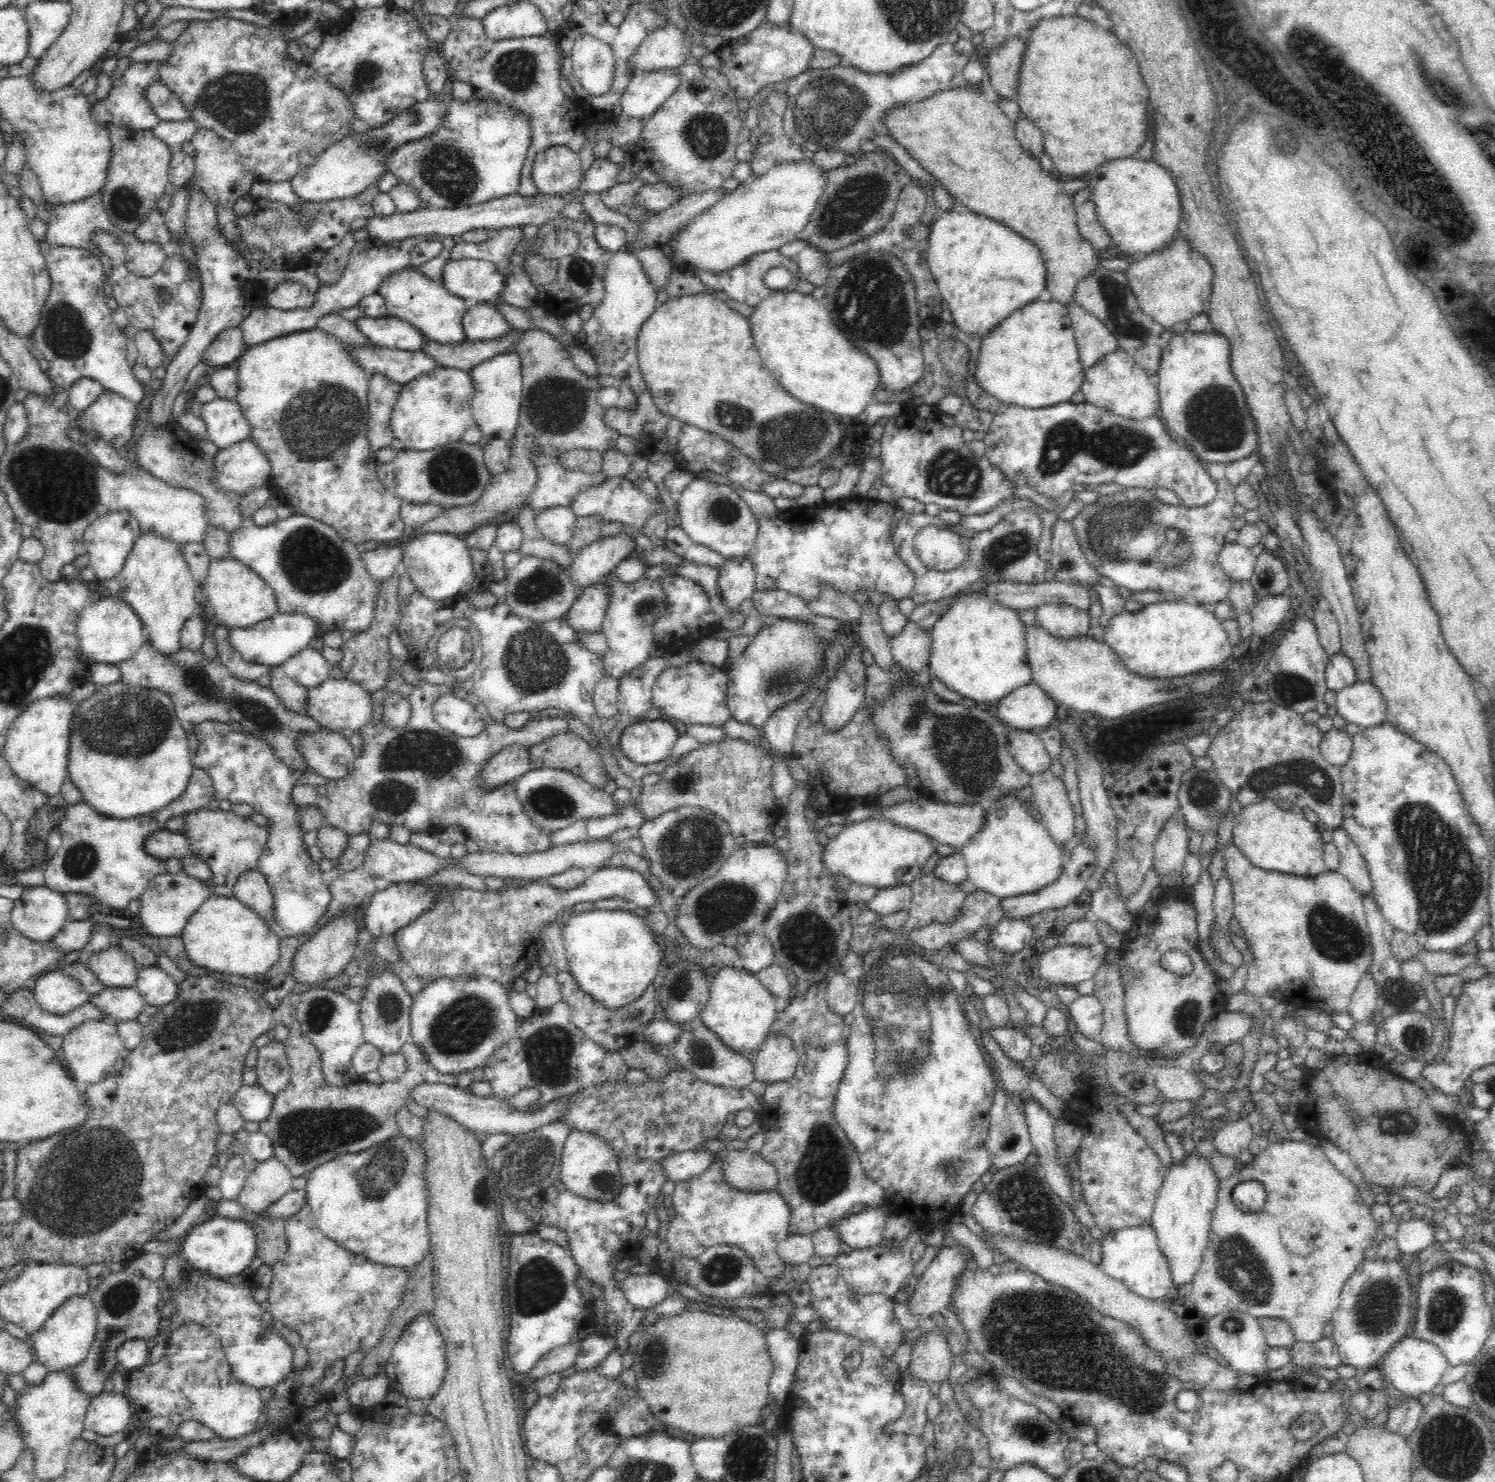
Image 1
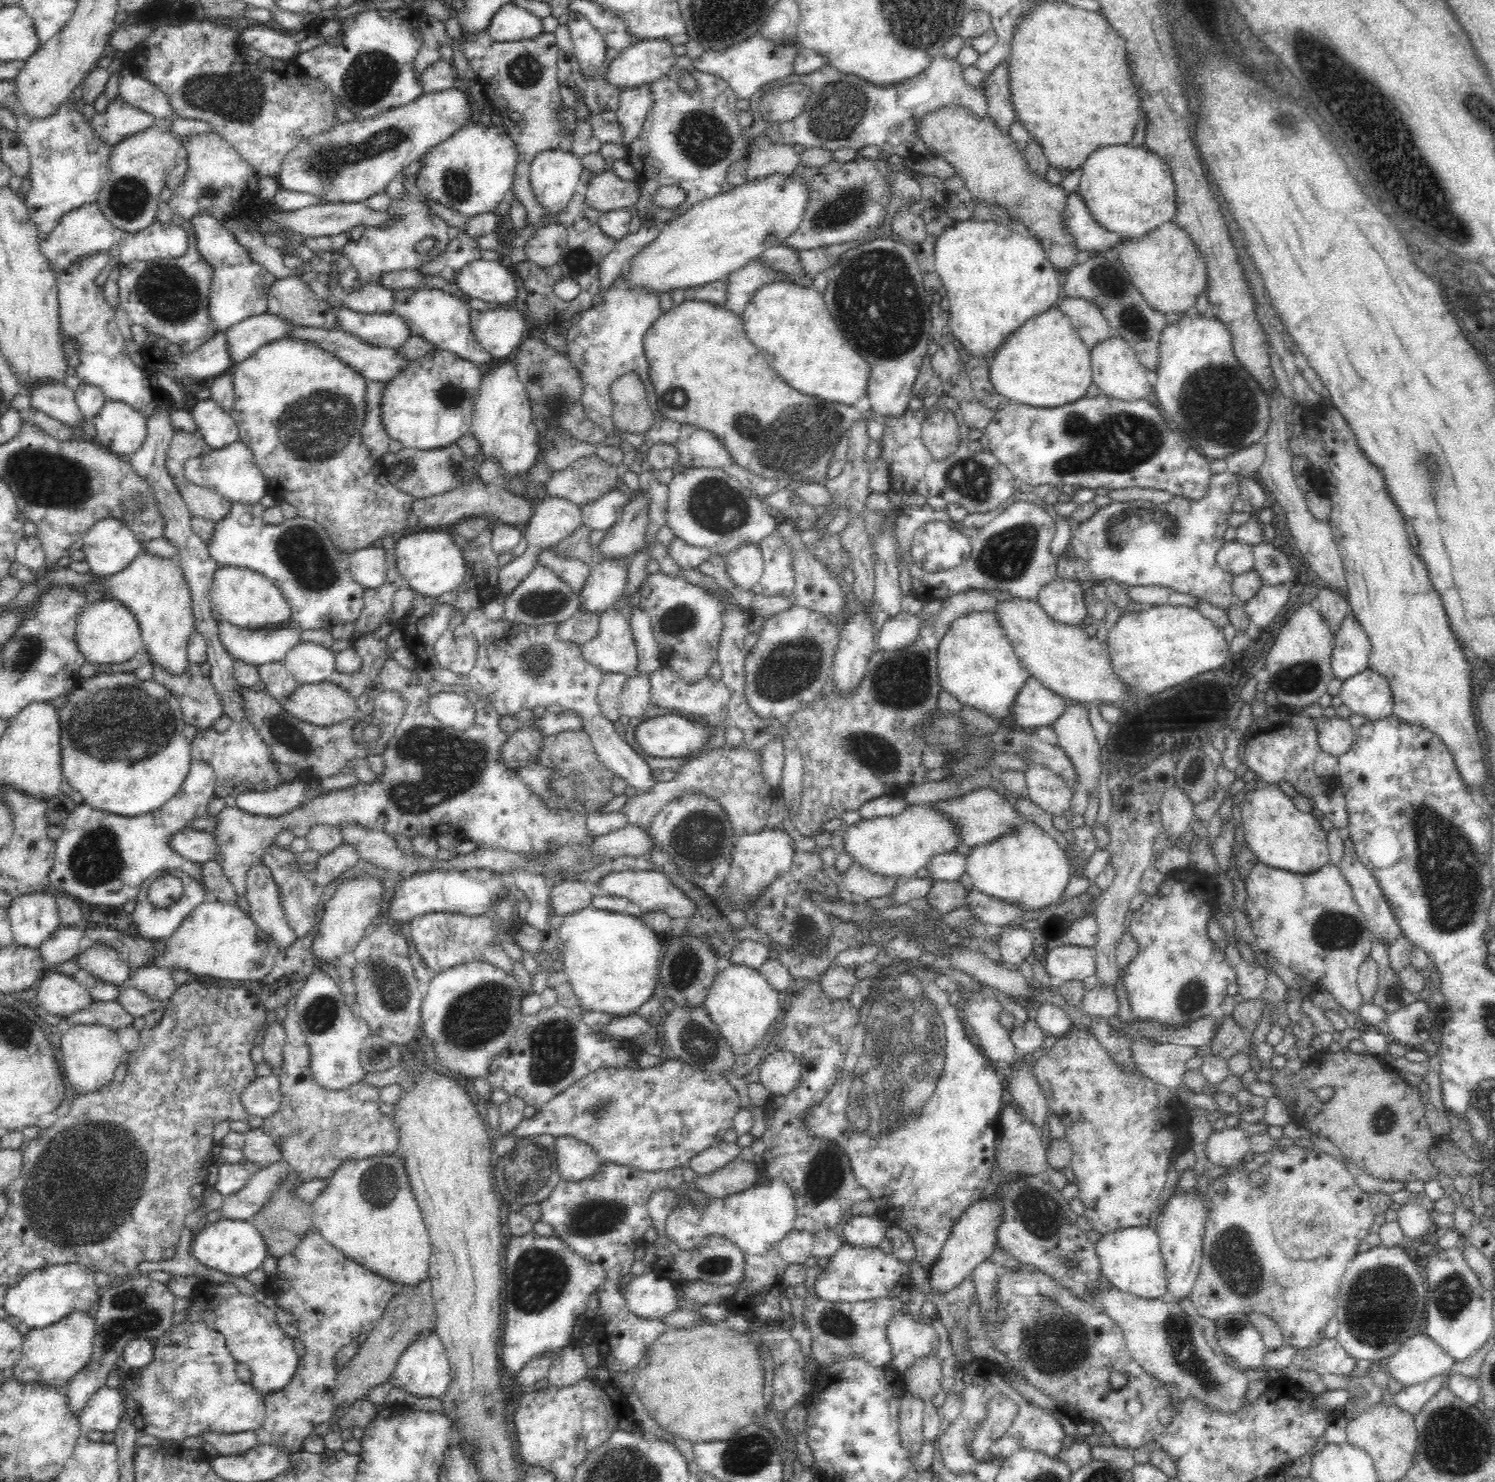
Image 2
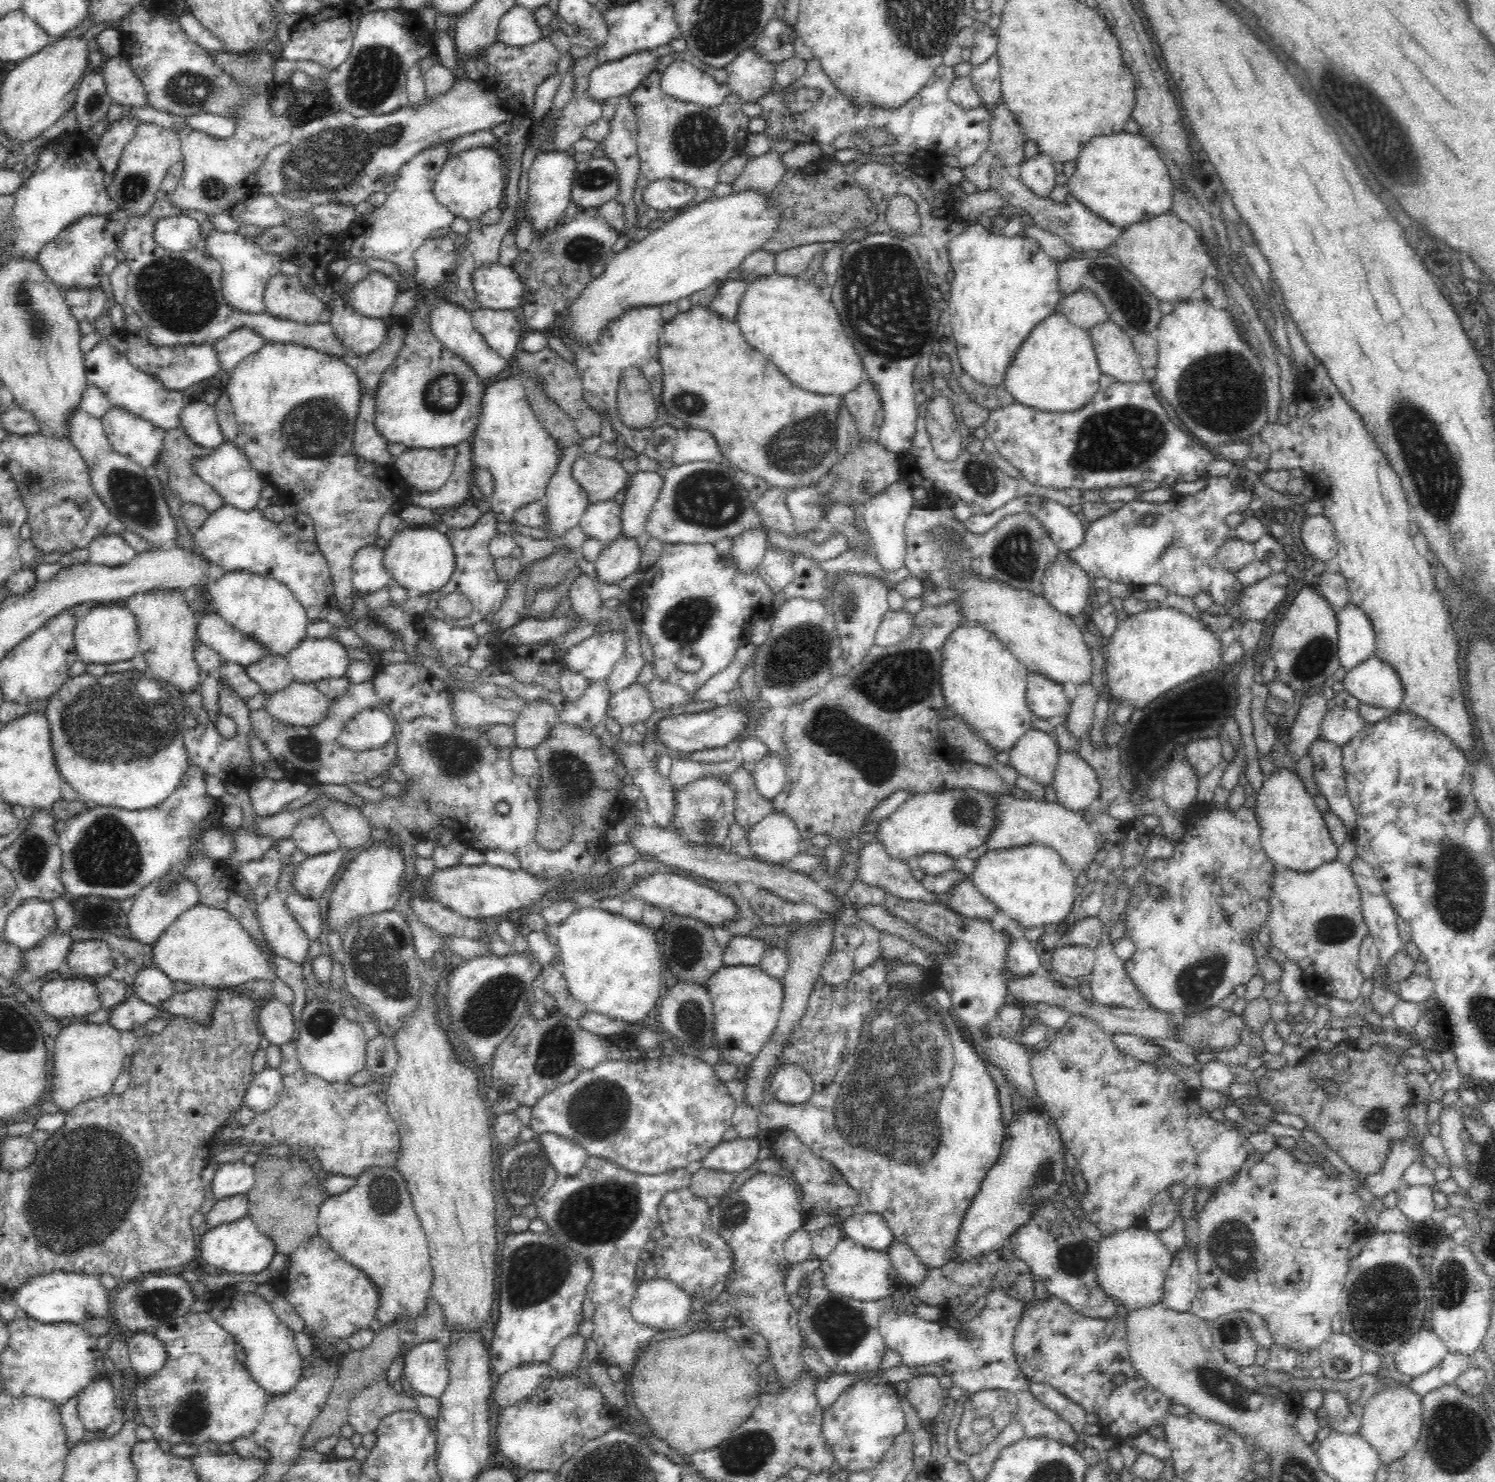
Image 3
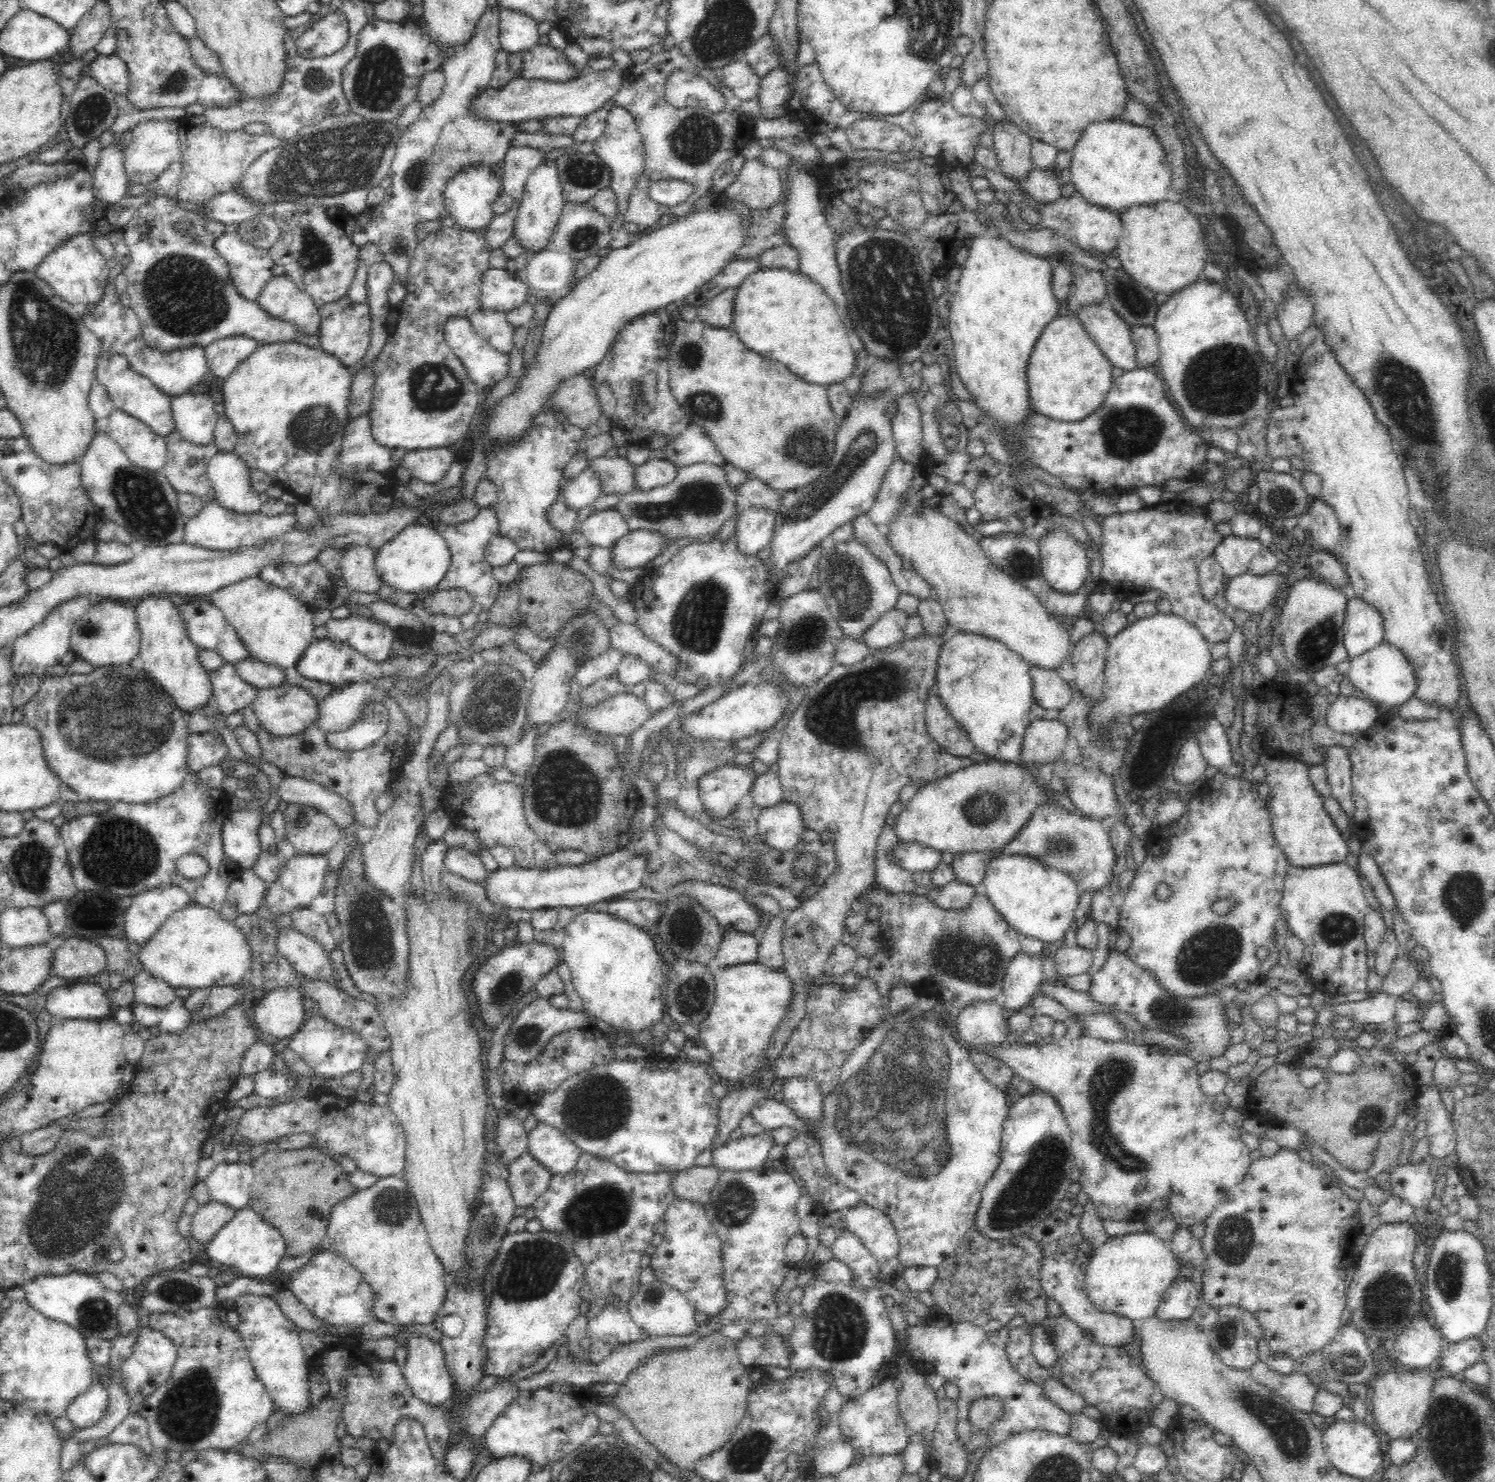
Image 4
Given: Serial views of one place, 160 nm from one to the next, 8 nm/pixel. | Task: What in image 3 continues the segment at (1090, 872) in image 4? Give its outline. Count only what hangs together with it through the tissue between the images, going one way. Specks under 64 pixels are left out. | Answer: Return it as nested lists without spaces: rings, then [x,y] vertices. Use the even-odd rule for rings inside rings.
[[[1010,795],[996,796],[995,805],[998,806],[998,823],[986,841],[988,850],[1002,852],[1026,847],[1028,844],[1040,844],[1052,848],[1076,872],[1084,872],[1088,864],[1095,860],[1098,842],[1080,812],[1067,810],[1058,803],[1050,804],[1033,798],[1022,800]]]

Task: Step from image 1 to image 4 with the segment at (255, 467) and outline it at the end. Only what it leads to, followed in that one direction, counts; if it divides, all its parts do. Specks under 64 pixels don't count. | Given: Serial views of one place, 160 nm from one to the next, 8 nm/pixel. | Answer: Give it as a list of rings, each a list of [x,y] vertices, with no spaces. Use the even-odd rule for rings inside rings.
[[[218,452],[207,467],[214,499],[234,514],[260,513],[263,498],[251,485],[250,469],[235,453]]]

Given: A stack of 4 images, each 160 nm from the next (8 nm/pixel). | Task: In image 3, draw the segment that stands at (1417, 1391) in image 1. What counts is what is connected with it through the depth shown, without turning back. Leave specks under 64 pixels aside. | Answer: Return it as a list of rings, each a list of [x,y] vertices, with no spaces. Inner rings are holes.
[[[1421,1329],[1420,1332],[1409,1336],[1408,1341],[1405,1341],[1392,1357],[1395,1369],[1408,1381],[1436,1368],[1446,1354],[1446,1346],[1439,1336],[1433,1330]]]

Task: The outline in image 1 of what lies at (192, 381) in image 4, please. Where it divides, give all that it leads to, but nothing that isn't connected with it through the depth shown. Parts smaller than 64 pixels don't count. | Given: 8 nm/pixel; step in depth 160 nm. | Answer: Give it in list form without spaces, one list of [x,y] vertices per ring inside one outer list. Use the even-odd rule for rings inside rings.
[[[228,328],[219,333],[219,336],[210,344],[204,352],[204,364],[208,364],[207,369],[222,369],[225,365],[232,364],[238,359],[246,347],[243,342],[242,332],[239,328]]]

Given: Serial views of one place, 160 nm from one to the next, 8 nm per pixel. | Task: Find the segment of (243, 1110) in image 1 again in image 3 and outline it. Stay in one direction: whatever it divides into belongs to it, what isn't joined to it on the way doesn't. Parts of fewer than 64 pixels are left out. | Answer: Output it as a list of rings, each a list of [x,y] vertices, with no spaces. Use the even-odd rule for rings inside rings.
[[[265,1067],[262,1072],[254,1074],[253,1079],[243,1096],[243,1104],[254,1112],[266,1112],[277,1103],[283,1092],[282,1073]]]

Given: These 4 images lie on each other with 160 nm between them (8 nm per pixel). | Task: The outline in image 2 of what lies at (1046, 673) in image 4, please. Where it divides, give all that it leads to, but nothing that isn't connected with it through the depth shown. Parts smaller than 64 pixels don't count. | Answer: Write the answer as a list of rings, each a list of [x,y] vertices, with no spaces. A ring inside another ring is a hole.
[[[1028,677],[1015,702],[1011,704],[1010,714],[1020,729],[1033,731],[1036,727],[1050,726],[1065,710],[1069,702],[1039,680]]]

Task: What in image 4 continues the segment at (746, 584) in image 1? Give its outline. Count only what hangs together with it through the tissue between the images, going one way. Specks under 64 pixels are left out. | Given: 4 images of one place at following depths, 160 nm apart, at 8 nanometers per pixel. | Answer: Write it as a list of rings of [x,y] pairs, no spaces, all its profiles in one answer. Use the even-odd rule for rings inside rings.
[[[749,506],[736,518],[736,540],[746,555],[757,556],[769,545],[777,512],[766,507]]]

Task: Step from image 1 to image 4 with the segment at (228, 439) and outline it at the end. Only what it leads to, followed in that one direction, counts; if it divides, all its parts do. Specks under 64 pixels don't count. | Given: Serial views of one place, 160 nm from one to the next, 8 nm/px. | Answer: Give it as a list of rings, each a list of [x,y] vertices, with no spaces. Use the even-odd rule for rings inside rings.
[[[189,391],[171,398],[171,413],[175,430],[184,440],[196,446],[212,442],[219,414],[214,400],[206,394]]]

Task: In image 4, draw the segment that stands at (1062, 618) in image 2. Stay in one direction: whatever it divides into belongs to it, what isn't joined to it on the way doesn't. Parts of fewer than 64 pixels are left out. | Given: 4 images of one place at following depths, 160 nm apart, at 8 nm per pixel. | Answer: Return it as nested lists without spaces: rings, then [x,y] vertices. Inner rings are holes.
[[[1052,524],[1040,538],[1037,539],[1040,553],[1041,571],[1044,578],[1058,591],[1073,594],[1080,591],[1080,586],[1086,584],[1089,573],[1090,548],[1081,542],[1078,536],[1074,535],[1064,524]]]

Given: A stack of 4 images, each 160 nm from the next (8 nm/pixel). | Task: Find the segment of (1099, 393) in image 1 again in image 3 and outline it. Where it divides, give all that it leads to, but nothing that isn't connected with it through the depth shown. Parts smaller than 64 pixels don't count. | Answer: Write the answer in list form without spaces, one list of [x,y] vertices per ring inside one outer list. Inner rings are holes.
[[[1103,321],[1088,332],[1101,374],[1111,376],[1114,384],[1144,381],[1144,368],[1133,346],[1133,338],[1115,321]]]

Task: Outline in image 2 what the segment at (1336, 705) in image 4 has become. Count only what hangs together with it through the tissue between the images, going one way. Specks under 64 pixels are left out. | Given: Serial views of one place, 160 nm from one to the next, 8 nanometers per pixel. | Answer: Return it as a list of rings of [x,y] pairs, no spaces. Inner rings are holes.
[[[1341,717],[1317,718],[1317,741],[1324,752],[1331,753],[1338,758],[1342,756],[1352,744],[1355,729],[1350,722]]]

